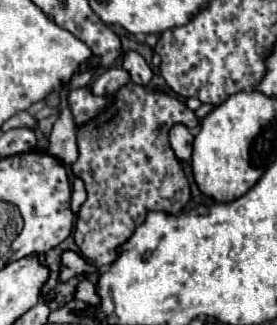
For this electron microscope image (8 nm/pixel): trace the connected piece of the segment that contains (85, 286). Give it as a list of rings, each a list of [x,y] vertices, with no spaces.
[[[82,278],[82,280],[78,282],[78,286],[76,286],[76,300],[82,300],[82,302],[86,302],[86,304],[96,302],[94,286],[92,286],[92,282],[88,282],[86,278]]]

